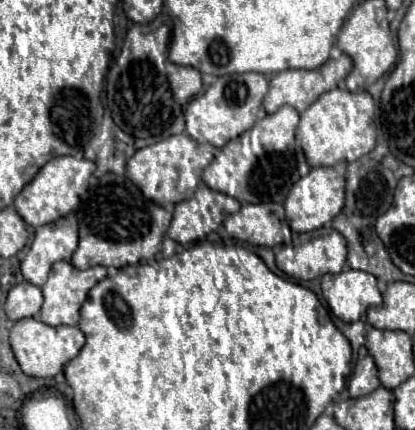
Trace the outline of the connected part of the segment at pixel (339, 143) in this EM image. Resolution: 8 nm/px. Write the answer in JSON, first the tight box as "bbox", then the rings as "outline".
{"bbox":[298,88,376,168],"outline":[[[340,88],[324,92],[308,110],[300,114],[298,138],[306,154],[306,160],[312,168],[334,166],[342,160],[354,162],[362,158],[376,146],[372,96],[368,92],[350,92],[350,90],[340,90]]]}

